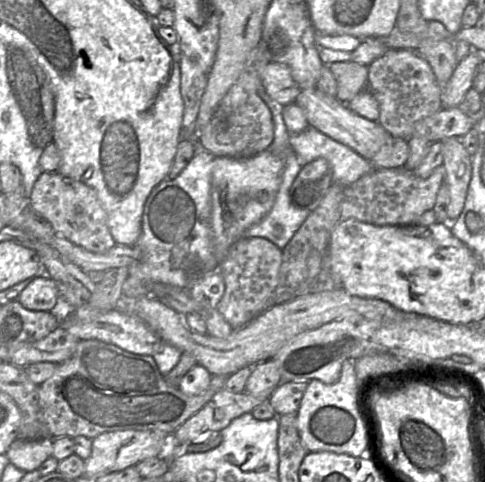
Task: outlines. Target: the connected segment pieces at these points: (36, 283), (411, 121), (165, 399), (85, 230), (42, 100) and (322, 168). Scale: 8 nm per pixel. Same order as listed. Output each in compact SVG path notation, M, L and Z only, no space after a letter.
M45 275L32 278L32 281L18 296L17 301L29 310L51 311L59 295L57 283Z
M389 50L371 63L368 67L367 88L379 104L380 115L378 122L391 136L397 138L408 140L413 137L417 122L443 108L441 101L443 86L437 81L427 60L414 50Z
M96 339L79 340L72 356L64 362L56 364L58 365L53 375L38 386L39 408L44 418L44 423L47 426L52 438L59 438L62 436L69 436L71 438L85 436L87 438L94 439L102 433L120 430L151 430L155 432L162 432L168 436L172 435L180 425L182 425L187 419L197 413L208 401L210 401L217 391L224 388L225 379L227 377L213 375L211 376L210 384L207 390L199 395L187 395L180 391L178 387L172 386L165 381L153 357L148 355L134 354L123 350L114 344L109 344Z
M42 171L28 196L28 204L51 224L55 232L77 246L104 253L116 244L107 226L107 213L95 190L80 181L58 172Z
M6 45L6 67L8 81L26 121L29 139L33 145L44 149L54 139L56 99L53 84L32 56L18 46Z
M317 158L303 166L289 190L292 206L305 211L313 211L334 184L328 161Z

